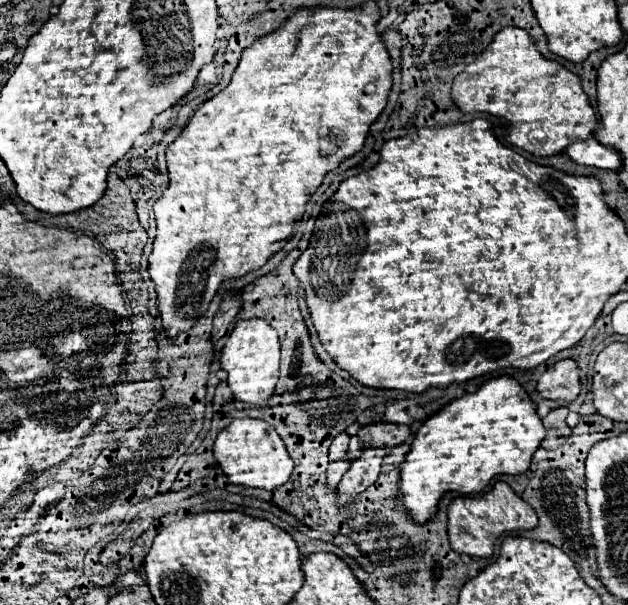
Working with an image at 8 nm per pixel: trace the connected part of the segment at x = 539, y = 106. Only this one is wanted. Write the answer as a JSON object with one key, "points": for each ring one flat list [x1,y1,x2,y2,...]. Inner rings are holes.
{"points":[[516,27,502,29,492,45,452,83,452,99,462,113,490,113,508,125,506,139,536,157,562,153,570,143,592,137,598,123,578,75,544,59,532,37]]}

